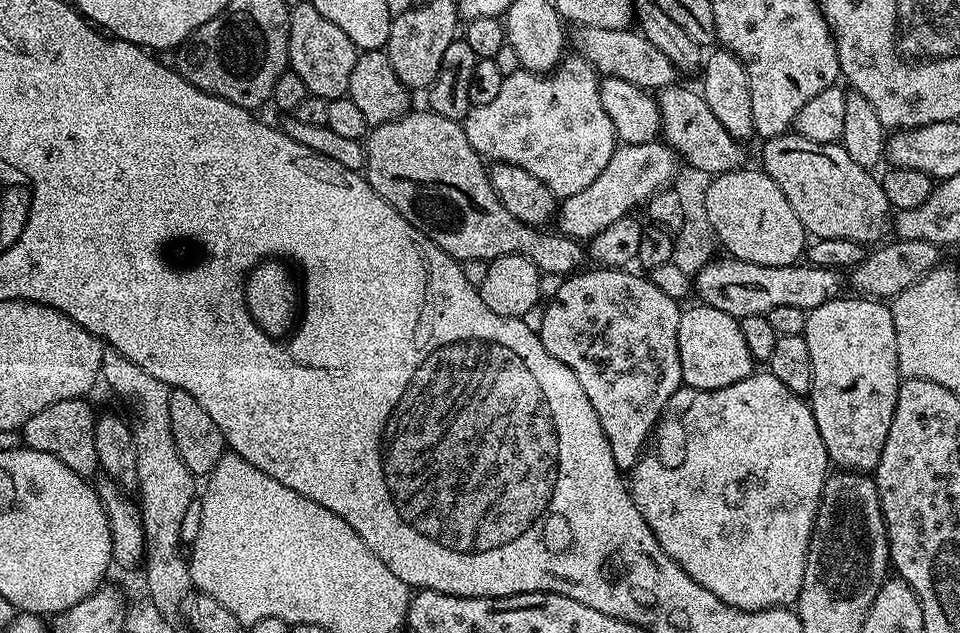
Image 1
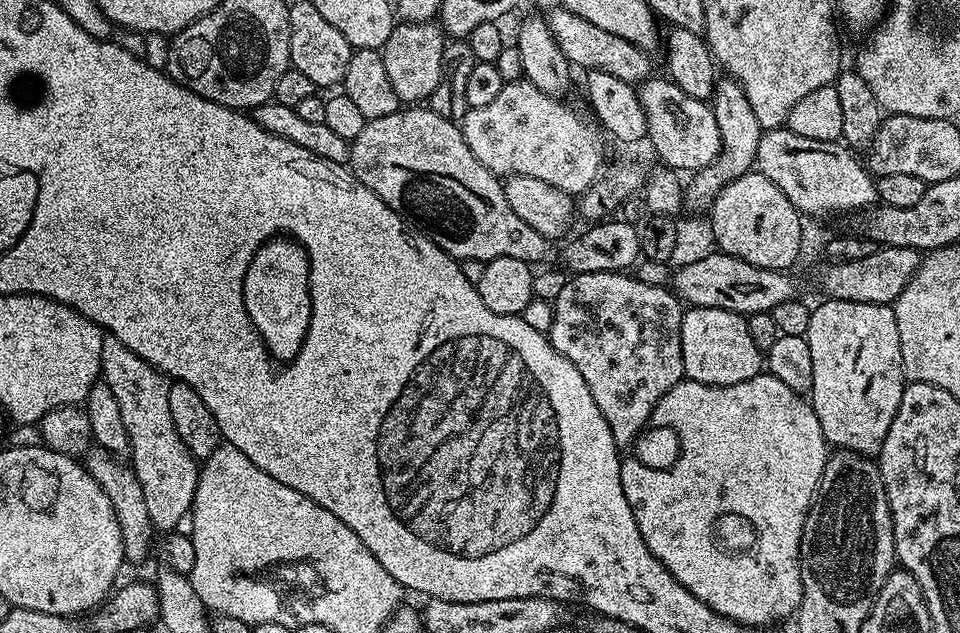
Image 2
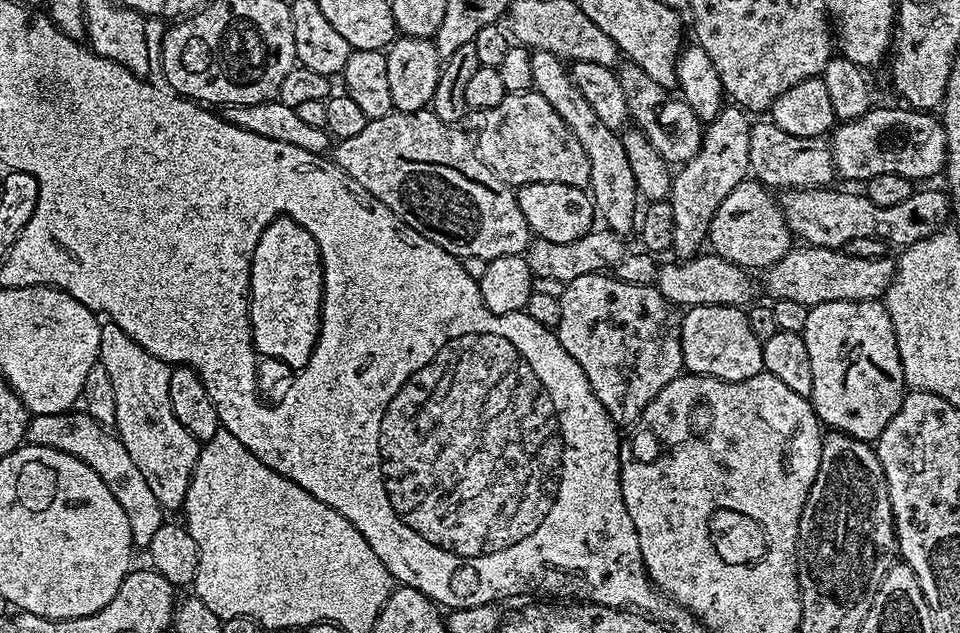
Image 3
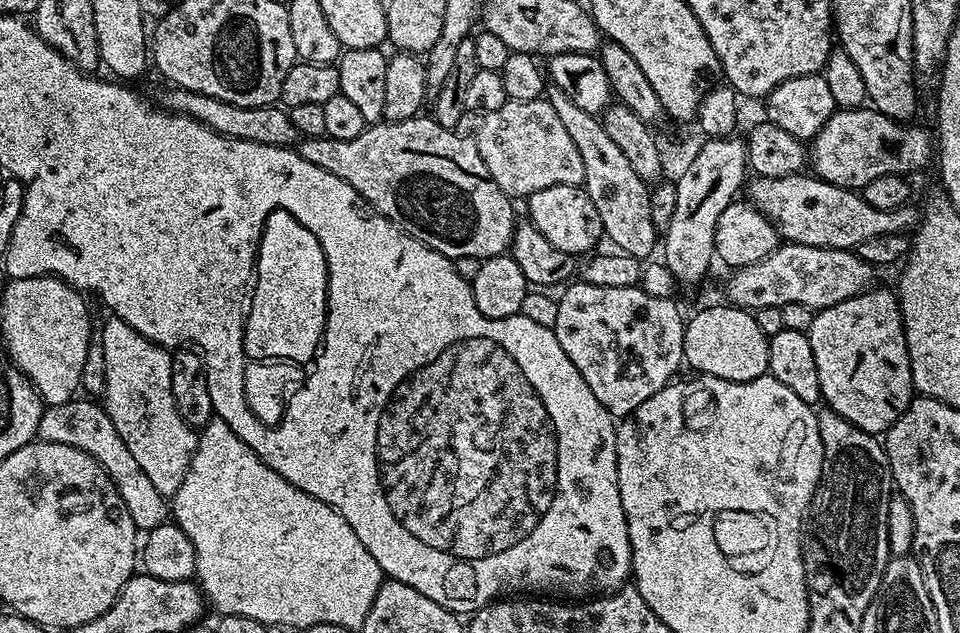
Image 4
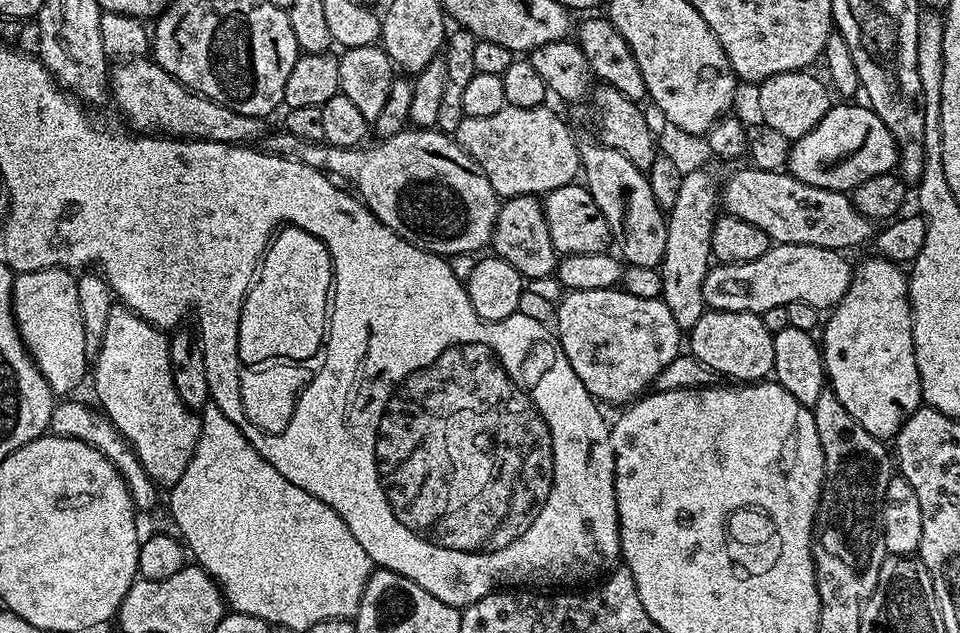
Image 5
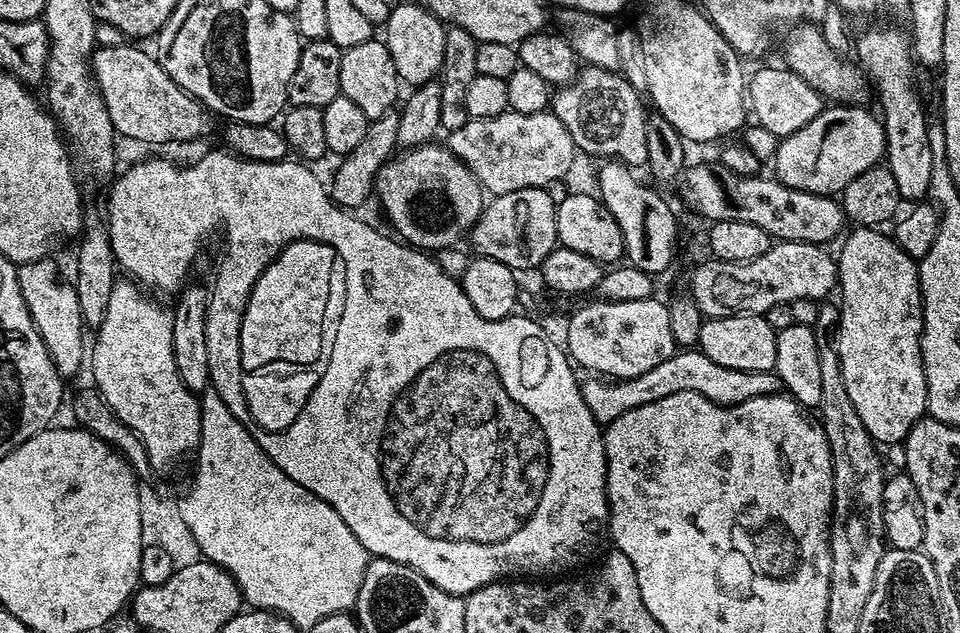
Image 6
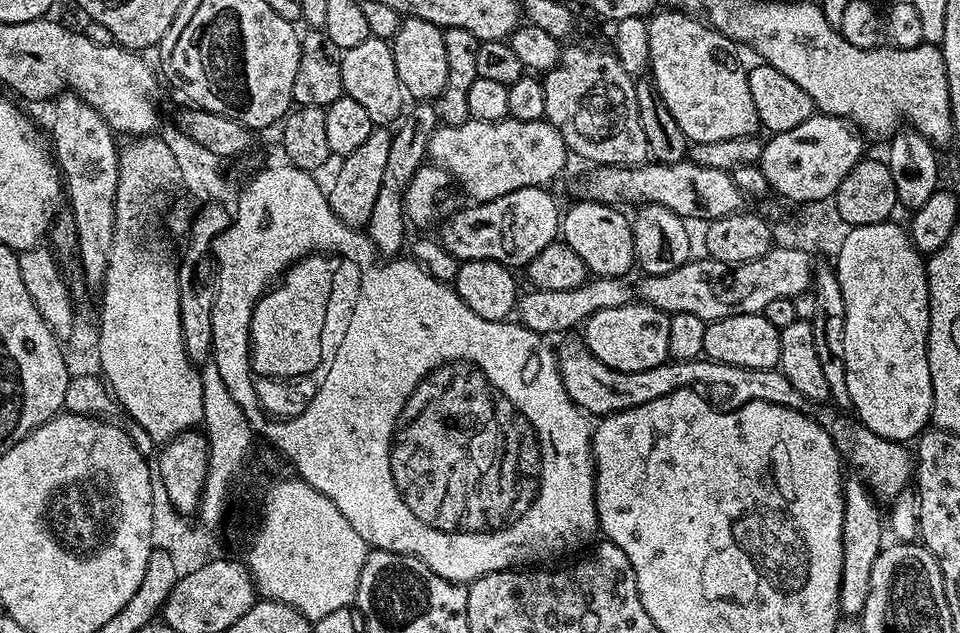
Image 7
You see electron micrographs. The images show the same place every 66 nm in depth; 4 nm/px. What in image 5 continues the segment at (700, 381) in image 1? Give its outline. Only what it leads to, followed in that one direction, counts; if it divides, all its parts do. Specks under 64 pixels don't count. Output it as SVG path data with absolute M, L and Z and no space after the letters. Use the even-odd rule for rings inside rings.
M706 310L690 329L686 344L690 354L698 358L714 374L729 376L732 382L760 382L774 369L773 332L766 330L763 315L755 312L713 312Z

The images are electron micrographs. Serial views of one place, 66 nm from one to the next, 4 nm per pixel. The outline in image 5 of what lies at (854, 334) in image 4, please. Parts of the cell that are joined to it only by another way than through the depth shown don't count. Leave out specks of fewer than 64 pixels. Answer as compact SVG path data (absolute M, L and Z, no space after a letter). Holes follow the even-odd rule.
M872 254L869 260L855 265L852 281L846 294L831 309L832 316L823 321L822 351L827 383L838 394L838 402L850 410L854 422L858 422L871 436L888 442L922 406L920 379L914 354L912 333L912 303L908 301L908 276L899 264L890 262L879 254Z

